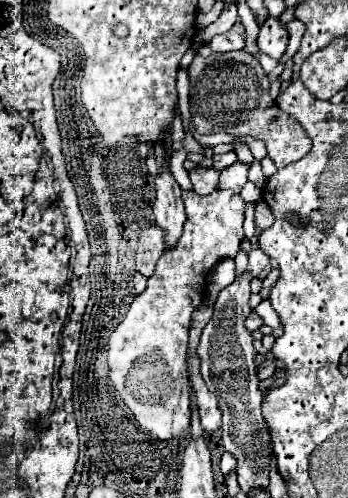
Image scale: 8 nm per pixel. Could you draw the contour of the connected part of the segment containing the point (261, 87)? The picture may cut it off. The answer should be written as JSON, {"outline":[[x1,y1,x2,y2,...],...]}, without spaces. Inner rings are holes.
{"outline":[[225,52,225,54,211,54,211,56,195,56,189,66,189,78,191,78,191,116,193,126,197,134,215,134,215,132,227,132,233,136,253,136,265,142,269,158,275,162,277,168,285,168,291,162,301,160,311,150,311,138,303,130,297,120,293,120,289,114,279,110,279,106,269,96,269,78,265,70,261,68,259,60,245,52]]}

